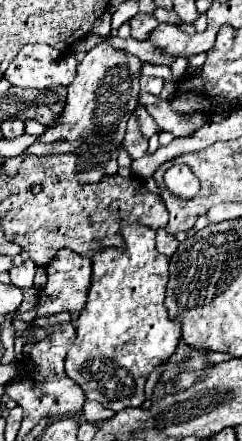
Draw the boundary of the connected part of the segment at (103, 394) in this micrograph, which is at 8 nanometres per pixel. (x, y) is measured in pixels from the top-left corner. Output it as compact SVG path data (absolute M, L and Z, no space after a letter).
M123 226L123 238L127 240L127 252L111 248L93 258L87 304L77 318L77 338L65 358L67 376L83 388L87 400L97 400L113 412L145 402L145 382L151 370L165 364L181 340L181 324L169 320L163 304L169 280L169 260L155 250L155 230L147 226Z

